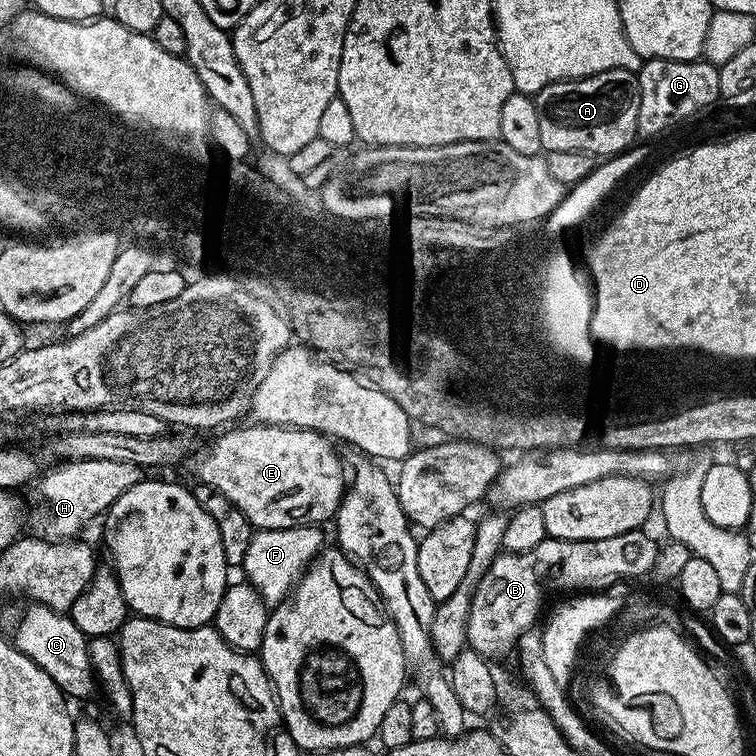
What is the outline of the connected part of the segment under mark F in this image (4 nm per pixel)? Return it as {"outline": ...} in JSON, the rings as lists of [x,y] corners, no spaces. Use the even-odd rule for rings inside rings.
{"outline":[[[319,527],[287,528],[286,530],[253,531],[250,547],[246,550],[246,558],[242,565],[243,579],[252,585],[261,600],[268,606],[281,604],[304,574],[304,569],[312,559],[319,556],[326,541]]]}

